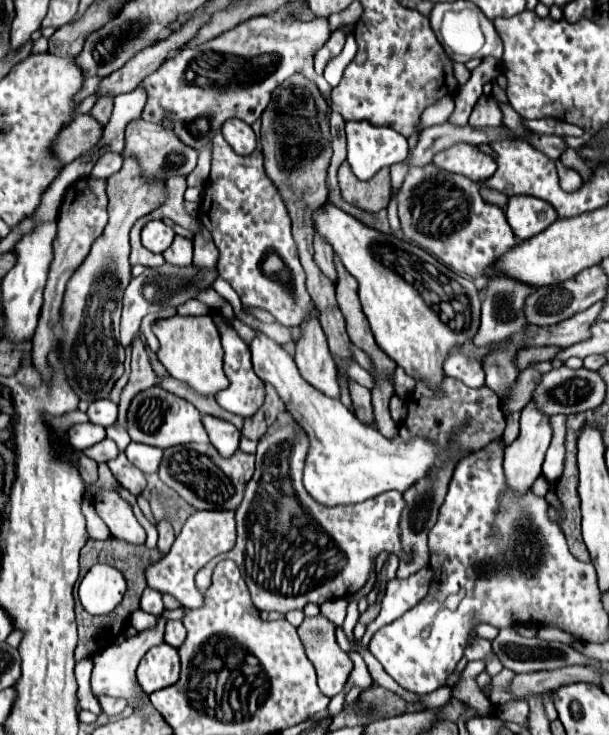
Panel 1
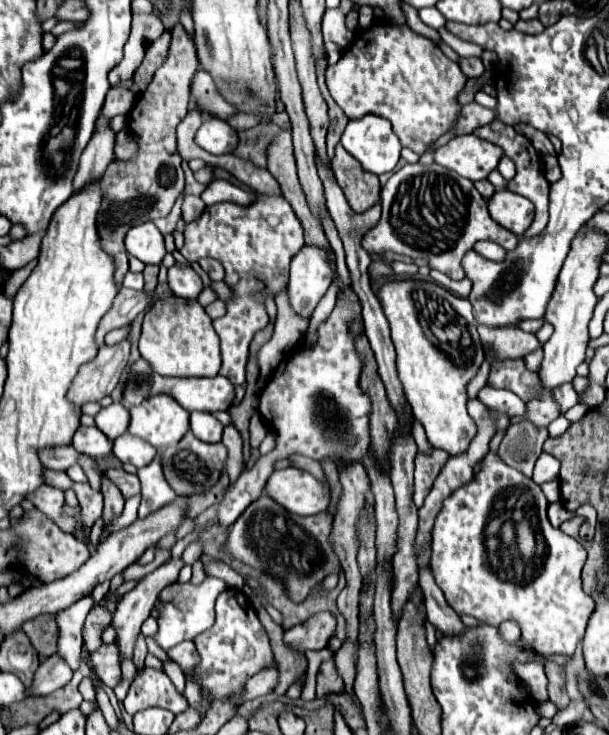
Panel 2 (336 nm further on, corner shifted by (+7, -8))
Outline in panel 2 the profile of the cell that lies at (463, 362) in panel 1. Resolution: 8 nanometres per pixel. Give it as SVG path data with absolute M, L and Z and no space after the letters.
M483 387L479 391L479 399L495 409L495 411L501 411L501 413L507 413L509 417L521 417L525 415L525 401L519 399L517 395L513 395L511 391L505 391L505 389L493 389L493 387Z

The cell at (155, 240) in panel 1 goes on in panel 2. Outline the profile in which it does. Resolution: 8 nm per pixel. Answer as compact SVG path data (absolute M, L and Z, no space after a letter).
M143 223L137 227L131 227L125 235L125 249L137 257L143 263L149 265L159 265L161 259L165 257L165 245L163 245L163 235L153 223Z

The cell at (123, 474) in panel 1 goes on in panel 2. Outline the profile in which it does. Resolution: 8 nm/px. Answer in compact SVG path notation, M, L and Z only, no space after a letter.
M107 469L105 477L111 483L117 485L117 489L123 493L123 497L133 497L133 495L137 495L141 491L137 475L131 475L131 473L123 471L123 469Z

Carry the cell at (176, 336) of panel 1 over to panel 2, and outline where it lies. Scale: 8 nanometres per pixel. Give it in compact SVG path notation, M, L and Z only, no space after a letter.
M169 295L153 303L145 313L139 337L139 353L165 377L215 377L221 367L219 337L199 301Z

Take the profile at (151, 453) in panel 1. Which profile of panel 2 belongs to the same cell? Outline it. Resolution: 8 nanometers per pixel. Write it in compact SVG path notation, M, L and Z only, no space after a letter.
M123 433L113 441L113 453L121 463L133 463L139 469L153 461L153 457L157 455L157 449L149 447L149 443L137 439L135 435Z

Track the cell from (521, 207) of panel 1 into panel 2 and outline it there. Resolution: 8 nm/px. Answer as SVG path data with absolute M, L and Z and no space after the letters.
M509 189L495 191L489 199L489 215L499 225L521 237L533 221L533 203Z

